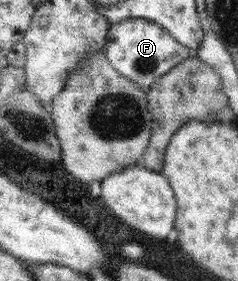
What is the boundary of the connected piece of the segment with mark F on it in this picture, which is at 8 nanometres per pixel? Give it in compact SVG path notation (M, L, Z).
M126 18L108 23L103 51L109 65L144 92L149 90L161 75L191 55L191 52L171 38L163 27L144 18Z

